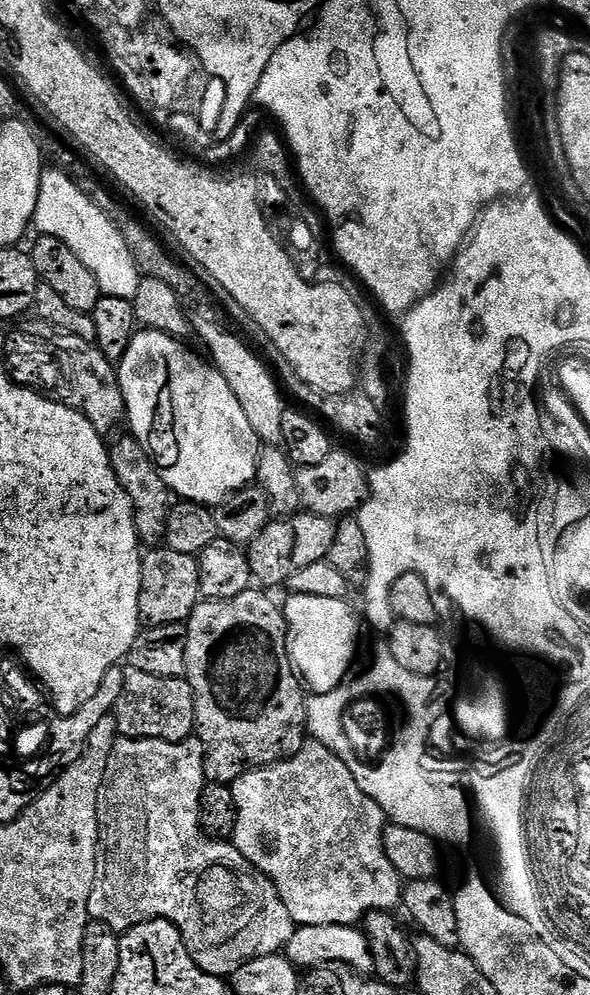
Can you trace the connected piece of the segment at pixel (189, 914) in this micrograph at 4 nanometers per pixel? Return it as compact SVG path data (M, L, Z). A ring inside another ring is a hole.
M189 738L178 742L165 740L130 740L117 739L114 750L110 754L110 762L106 766L106 774L102 778L102 786L98 794L98 830L100 831L100 855L96 862L96 885L90 890L90 906L88 915L92 920L110 926L113 932L123 934L134 926L151 920L169 920L176 924L186 942L186 950L194 958L194 962L206 974L231 978L246 962L254 962L254 958L266 958L283 953L287 949L290 938L296 932L298 925L290 918L290 910L278 894L278 890L266 874L259 872L242 854L236 852L236 847L230 842L224 844L220 840L211 840L207 836L205 825L200 823L200 795L204 789L206 777L204 774L204 743L199 738Z

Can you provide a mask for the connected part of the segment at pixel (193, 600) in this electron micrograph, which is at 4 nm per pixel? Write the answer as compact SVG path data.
M152 546L143 553L140 618L145 625L157 628L184 624L201 600L200 562L197 557L178 554L178 550L167 546Z

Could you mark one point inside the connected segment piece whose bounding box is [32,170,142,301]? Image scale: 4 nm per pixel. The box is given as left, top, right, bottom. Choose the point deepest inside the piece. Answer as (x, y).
(62, 211)

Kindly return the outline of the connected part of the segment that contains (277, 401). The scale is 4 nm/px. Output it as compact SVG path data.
M193 315L190 324L194 332L200 335L201 342L208 347L207 355L222 374L222 378L226 378L226 386L234 390L234 398L238 398L239 404L242 405L254 434L259 436L265 445L279 445L282 441L282 414L286 401L276 385L275 378L272 377L271 370L247 348L249 345L235 331L227 332L222 325L215 324L208 316Z

